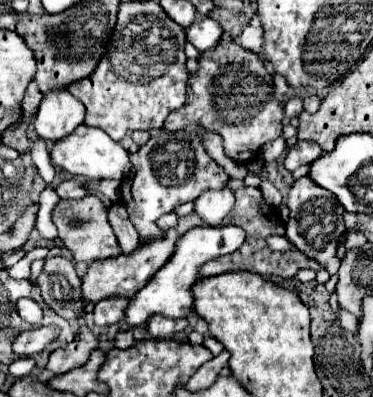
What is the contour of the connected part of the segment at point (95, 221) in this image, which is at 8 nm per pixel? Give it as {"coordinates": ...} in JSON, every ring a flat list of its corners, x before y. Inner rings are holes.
{"coordinates":[[87,194,81,200,61,200,57,204,57,208,53,210,53,224,59,230,59,238,61,238,63,246,73,252,75,262,91,264,95,260,115,258,115,256,121,254,119,242,117,242,113,228,107,220,107,208,93,194]]}

